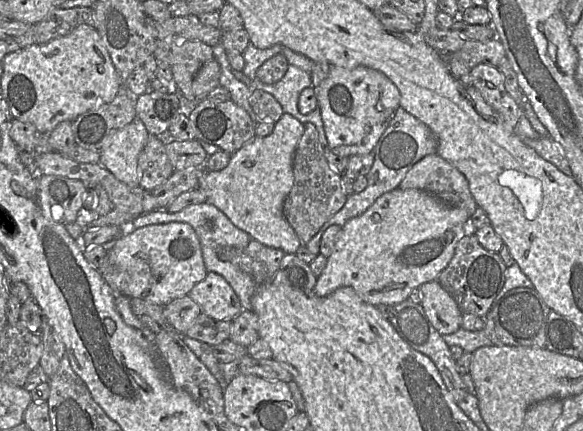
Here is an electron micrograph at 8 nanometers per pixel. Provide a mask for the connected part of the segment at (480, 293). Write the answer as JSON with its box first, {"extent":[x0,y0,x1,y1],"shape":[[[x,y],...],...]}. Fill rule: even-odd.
{"extent":[437,232,506,318],"shape":[[[467,232],[457,243],[452,259],[437,280],[454,298],[461,313],[485,318],[504,285],[506,268],[499,253],[485,249],[474,233]]]}

